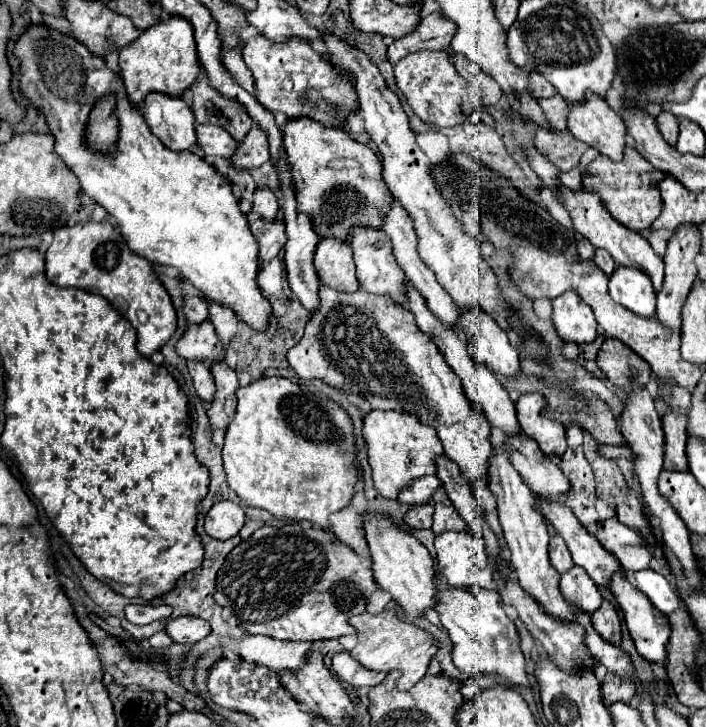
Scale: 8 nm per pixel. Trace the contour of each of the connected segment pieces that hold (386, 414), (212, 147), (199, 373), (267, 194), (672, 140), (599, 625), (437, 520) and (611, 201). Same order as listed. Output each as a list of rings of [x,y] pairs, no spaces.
[[[368,411],[364,415],[362,437],[368,447],[368,463],[372,467],[374,487],[386,499],[396,499],[400,489],[412,483],[412,479],[436,473],[436,457],[444,453],[436,429],[424,425],[416,415],[404,411]]]
[[[196,125],[196,135],[198,135],[198,145],[204,149],[206,157],[232,157],[236,149],[236,141],[218,125]]]
[[[188,361],[186,363],[188,367],[188,373],[192,377],[192,383],[194,383],[194,389],[196,393],[200,395],[202,401],[210,403],[214,399],[214,377],[210,373],[210,367],[204,363],[204,361]]]
[[[256,187],[254,199],[252,199],[252,211],[260,217],[276,217],[278,213],[278,197],[268,187]]]
[[[662,111],[662,113],[656,117],[656,125],[658,125],[664,141],[674,147],[674,145],[676,145],[676,139],[678,139],[678,117],[674,117],[672,113]]]
[[[604,601],[600,605],[600,609],[594,611],[590,617],[592,617],[592,627],[600,633],[600,637],[604,637],[604,641],[608,641],[612,645],[620,645],[620,641],[622,641],[620,619],[618,619],[618,613],[612,607],[612,603]]]
[[[442,487],[436,489],[436,493],[432,495],[434,499],[434,525],[432,525],[432,531],[434,533],[442,533],[444,529],[466,529],[466,523],[464,519],[458,515],[458,511],[454,509],[452,501],[448,499],[446,491]]]
[[[626,147],[624,159],[620,163],[614,163],[612,159],[600,155],[592,163],[588,163],[586,169],[592,175],[584,179],[584,187],[592,189],[600,195],[606,209],[612,213],[612,217],[616,217],[616,221],[620,221],[622,225],[626,225],[632,231],[650,229],[650,225],[654,223],[654,219],[662,211],[662,197],[660,197],[660,191],[658,191],[658,183],[664,179],[662,171],[654,169],[632,147]]]

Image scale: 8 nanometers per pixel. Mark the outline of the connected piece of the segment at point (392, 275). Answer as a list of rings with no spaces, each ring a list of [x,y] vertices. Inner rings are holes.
[[[358,225],[350,233],[350,247],[354,251],[354,261],[356,261],[356,271],[358,271],[358,281],[362,289],[368,289],[370,293],[380,293],[380,295],[390,295],[396,303],[404,303],[404,285],[406,285],[406,275],[396,263],[392,255],[392,245],[380,229],[364,227]]]

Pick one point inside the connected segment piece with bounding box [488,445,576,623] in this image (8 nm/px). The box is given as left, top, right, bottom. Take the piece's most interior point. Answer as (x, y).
(525, 532)

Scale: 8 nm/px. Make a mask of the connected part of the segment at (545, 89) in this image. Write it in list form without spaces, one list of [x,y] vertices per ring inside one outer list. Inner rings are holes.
[[[532,71],[530,73],[530,91],[532,91],[532,95],[534,97],[538,97],[538,99],[544,99],[544,97],[552,97],[554,93],[556,93],[556,89],[552,87],[552,83],[548,83],[540,73],[536,73],[536,71]]]

